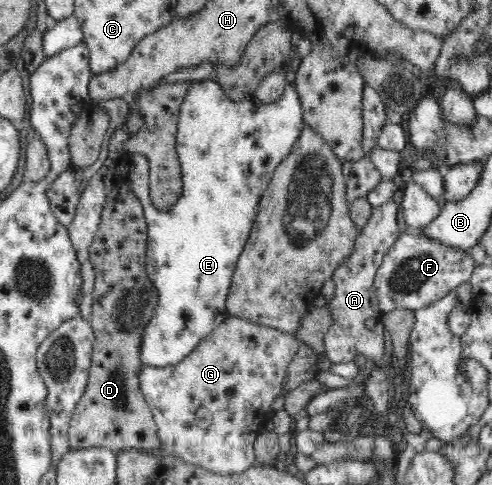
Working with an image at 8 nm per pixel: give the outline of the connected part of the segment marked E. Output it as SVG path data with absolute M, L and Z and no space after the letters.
M213 79L189 83L188 92L178 113L178 130L176 131L176 152L180 161L180 168L182 169L182 195L179 200L167 209L155 207L150 199L148 159L142 153L131 155L130 162L125 166L125 174L131 191L139 198L143 206L143 217L145 218L145 222L147 222L145 272L147 272L147 278L151 279L151 285L155 286L156 291L155 311L151 313L151 319L145 325L141 337L140 358L142 365L146 365L147 367L167 367L183 361L199 345L202 339L205 339L217 325L223 323L229 317L226 308L226 299L239 256L243 249L245 249L245 244L251 233L251 227L253 227L258 214L259 199L263 197L263 193L271 181L275 168L291 153L291 147L297 143L297 139L299 139L301 129L303 129L304 125L303 119L301 100L299 100L299 94L295 92L295 84L293 84L292 80L289 80L282 97L277 102L268 104L256 100L234 102L225 95L221 84L218 84Z

